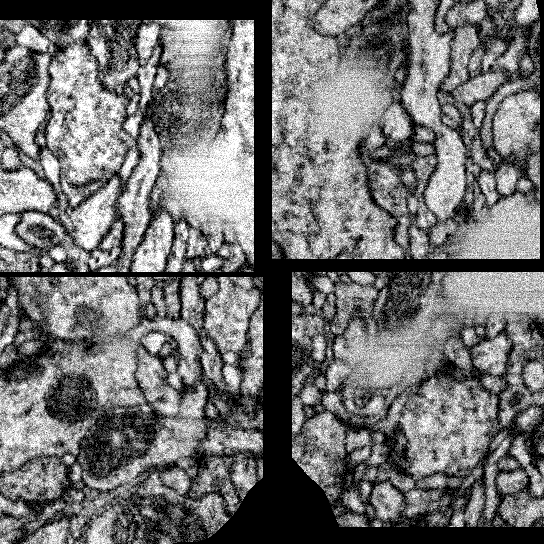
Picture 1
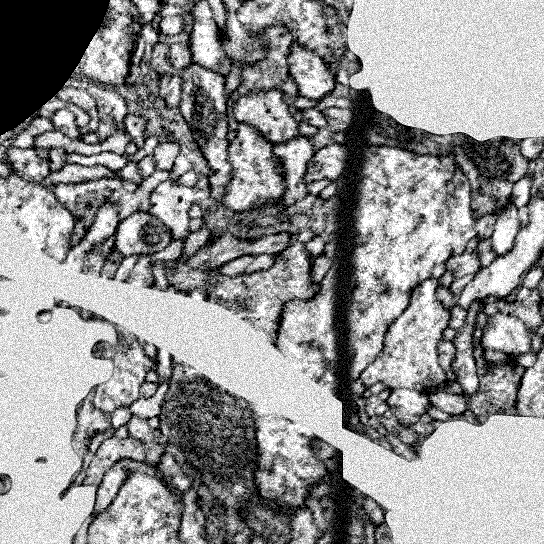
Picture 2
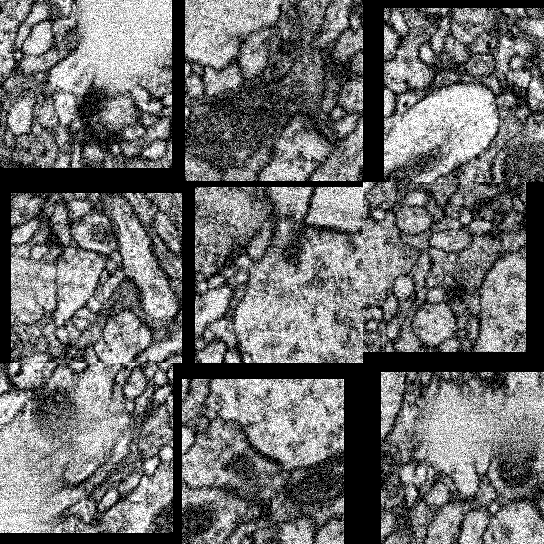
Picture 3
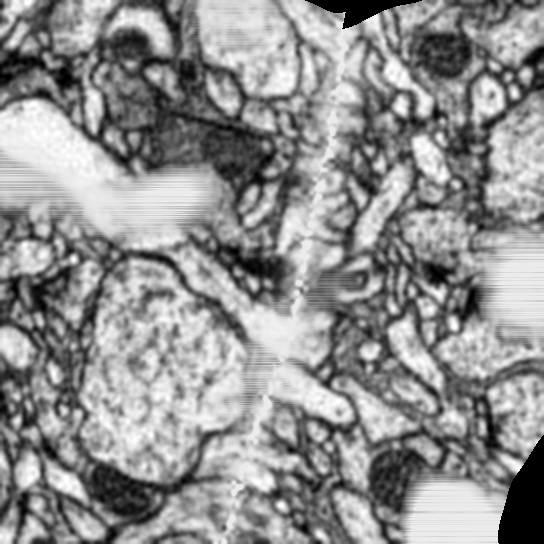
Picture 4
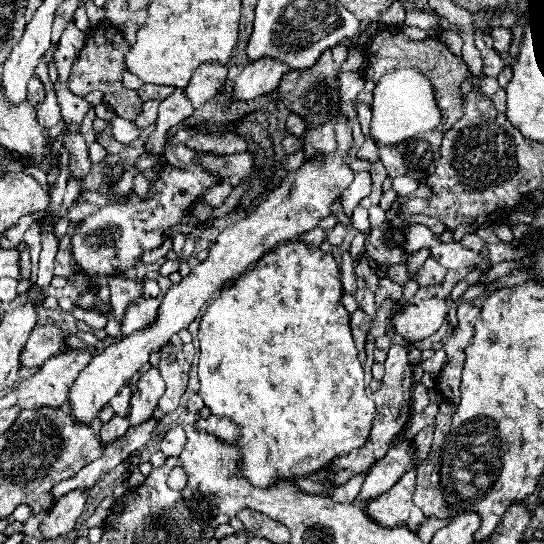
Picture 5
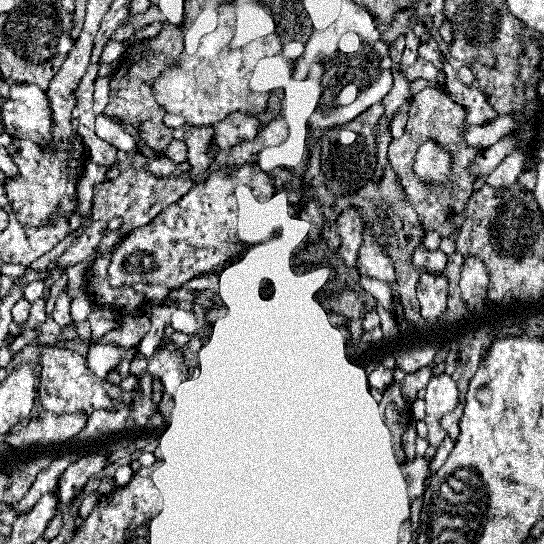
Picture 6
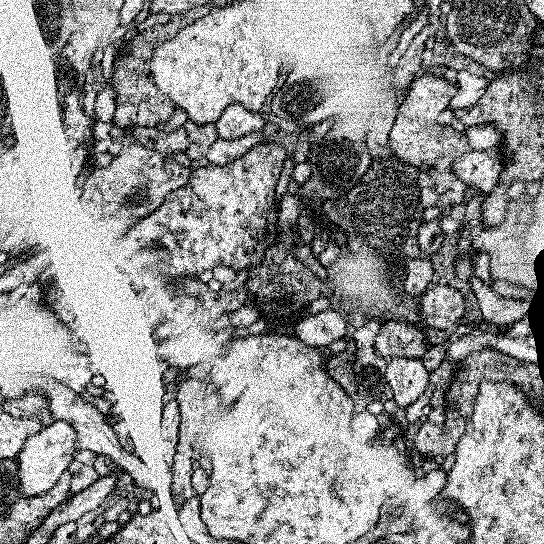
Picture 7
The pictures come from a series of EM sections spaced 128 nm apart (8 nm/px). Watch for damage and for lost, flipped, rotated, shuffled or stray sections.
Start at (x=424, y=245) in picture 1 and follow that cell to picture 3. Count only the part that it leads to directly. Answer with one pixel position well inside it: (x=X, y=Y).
(x=381, y=256)

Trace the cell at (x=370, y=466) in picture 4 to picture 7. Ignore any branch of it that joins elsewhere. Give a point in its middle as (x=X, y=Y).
(x=3, y=516)

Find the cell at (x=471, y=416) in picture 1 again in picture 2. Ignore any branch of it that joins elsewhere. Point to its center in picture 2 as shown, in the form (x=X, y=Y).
(x=279, y=0)

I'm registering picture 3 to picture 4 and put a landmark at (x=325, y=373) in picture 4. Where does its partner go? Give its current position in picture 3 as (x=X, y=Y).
(x=141, y=334)

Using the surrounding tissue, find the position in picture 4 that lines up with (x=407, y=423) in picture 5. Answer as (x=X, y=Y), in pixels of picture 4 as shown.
(x=40, y=448)

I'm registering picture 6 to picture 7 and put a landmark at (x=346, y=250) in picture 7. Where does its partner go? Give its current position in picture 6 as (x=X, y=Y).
(x=358, y=269)

